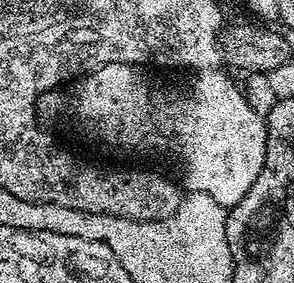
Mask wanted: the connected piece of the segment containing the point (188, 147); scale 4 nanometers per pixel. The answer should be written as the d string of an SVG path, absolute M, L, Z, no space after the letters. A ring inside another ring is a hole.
M106 64L102 68L98 68L92 74L85 74L71 87L72 90L68 94L68 98L63 98L60 90L52 90L44 95L41 99L43 109L48 109L52 114L69 114L72 118L77 118L90 133L96 138L101 138L108 146L125 146L128 150L137 150L140 154L153 154L156 158L165 158L174 169L180 173L179 181L183 183L191 193L205 194L211 196L213 200L218 200L218 204L222 204L226 208L238 205L242 200L242 196L246 196L250 192L252 185L258 180L260 173L265 170L264 161L266 160L266 150L268 148L268 127L265 119L258 112L254 112L254 108L250 108L250 104L246 100L243 89L232 78L227 78L223 74L223 69L206 70L195 75L196 78L189 84L185 90L163 90L160 86L155 86L150 79L147 78L145 71L138 66L130 64Z

